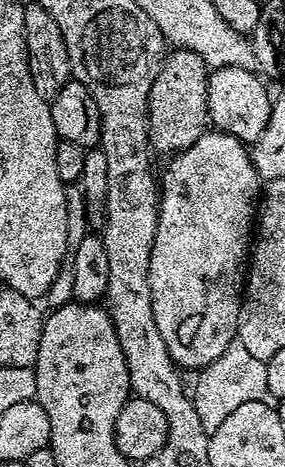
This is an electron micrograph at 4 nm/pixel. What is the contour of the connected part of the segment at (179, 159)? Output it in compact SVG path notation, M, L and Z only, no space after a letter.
M205 131L192 146L175 154L169 161L172 162L165 167L164 178L161 176L158 181L160 210L154 247L150 251L154 323L158 323L166 351L170 351L177 366L184 371L199 371L214 363L214 359L218 359L218 355L237 340L246 262L250 257L250 238L254 233L262 182L256 174L249 146L229 133Z

